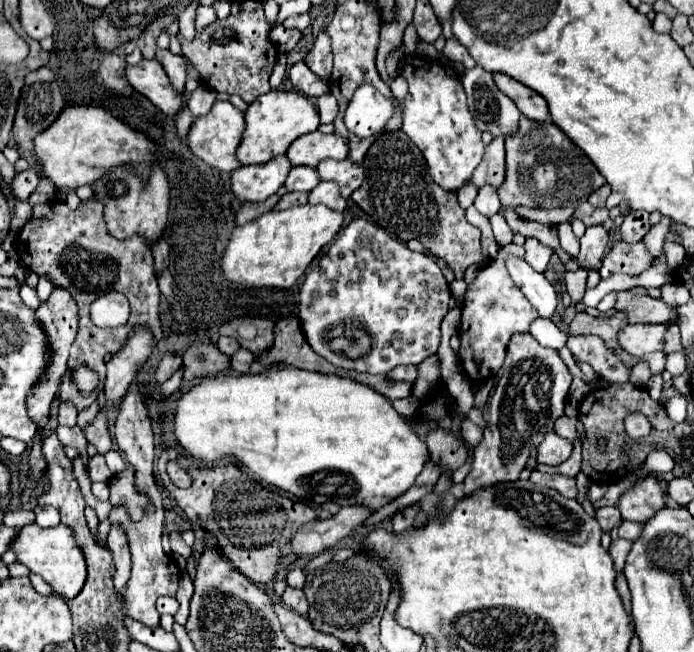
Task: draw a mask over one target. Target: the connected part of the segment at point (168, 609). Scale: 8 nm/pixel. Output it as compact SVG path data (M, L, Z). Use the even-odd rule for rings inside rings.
M164 597L164 599L158 599L156 601L156 609L160 613L168 613L168 615L174 615L178 611L178 601L174 597Z

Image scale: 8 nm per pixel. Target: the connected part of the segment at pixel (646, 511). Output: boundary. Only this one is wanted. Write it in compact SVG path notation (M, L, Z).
M654 477L638 479L630 489L626 489L620 495L620 499L616 503L622 519L640 521L640 523L644 523L644 519L650 519L656 513L656 509L660 509L664 505L666 505L664 495Z

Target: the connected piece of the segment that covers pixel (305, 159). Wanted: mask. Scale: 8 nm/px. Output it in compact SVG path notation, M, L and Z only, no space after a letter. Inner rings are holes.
M312 131L308 135L302 135L288 147L286 151L290 163L296 165L308 165L316 167L324 159L346 159L348 155L348 145L340 135L324 135L320 131Z

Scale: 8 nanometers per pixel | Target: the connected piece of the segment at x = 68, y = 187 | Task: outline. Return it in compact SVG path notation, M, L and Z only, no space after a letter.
M66 105L62 113L34 137L34 155L42 165L42 175L48 177L60 191L74 191L80 185L90 185L92 179L100 179L112 165L132 163L146 179L150 165L156 161L154 147L146 135L136 133L126 123L114 119L100 107Z

